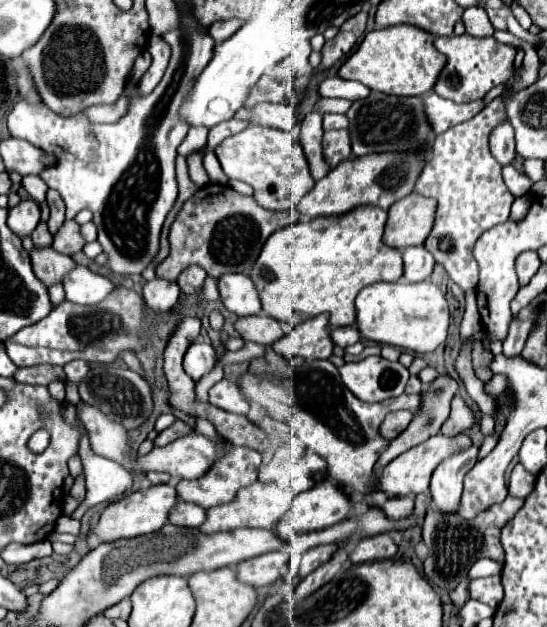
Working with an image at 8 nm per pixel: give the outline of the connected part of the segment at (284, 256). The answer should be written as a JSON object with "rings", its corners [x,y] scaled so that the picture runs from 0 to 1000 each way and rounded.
{"rings":[[[653,329],[620,344],[590,344],[572,348],[561,357],[543,354],[525,364],[499,370],[499,376],[484,386],[470,421],[459,431],[459,443],[466,447],[470,466],[477,472],[481,498],[492,504],[525,514],[525,507],[543,498],[558,504],[580,504],[587,498],[601,498],[605,520],[645,520],[649,517],[649,475],[653,469],[686,450],[726,450],[737,440],[737,415],[726,396],[707,392],[700,380],[700,360],[707,351],[707,338],[689,329]]]}

